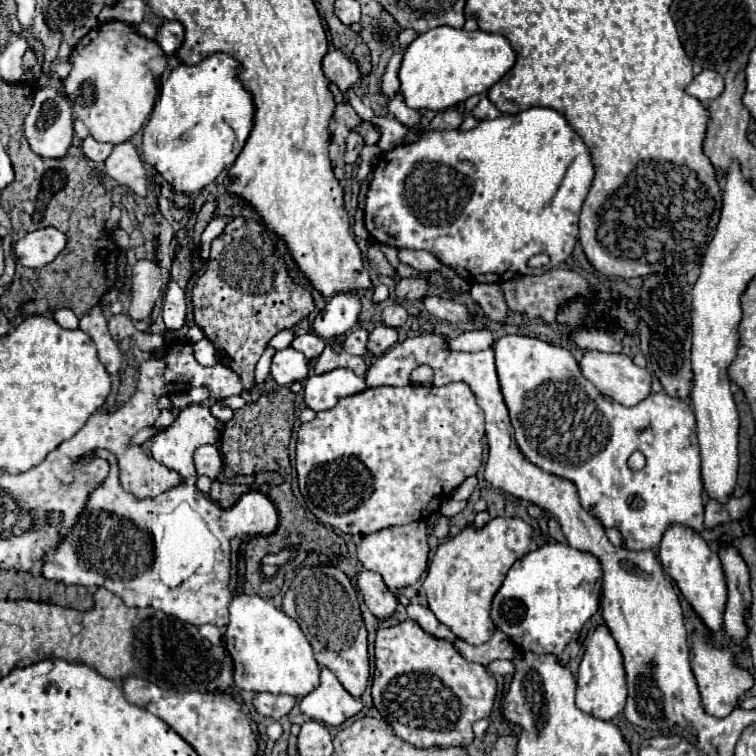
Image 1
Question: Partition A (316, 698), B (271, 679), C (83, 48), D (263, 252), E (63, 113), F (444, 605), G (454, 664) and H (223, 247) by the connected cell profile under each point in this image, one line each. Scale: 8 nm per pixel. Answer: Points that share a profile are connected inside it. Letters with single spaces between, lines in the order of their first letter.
A
B
C
D H
E
F
G

